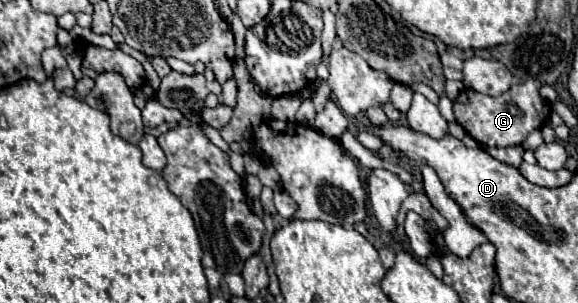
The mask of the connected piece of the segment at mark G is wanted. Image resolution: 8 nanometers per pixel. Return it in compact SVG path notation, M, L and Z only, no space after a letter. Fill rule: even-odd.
M526 81L520 85L512 85L506 93L498 97L482 95L474 89L464 89L458 99L454 101L454 115L456 121L466 129L470 137L474 137L478 143L490 147L508 147L508 145L520 145L526 141L530 131L536 127L542 127L548 121L550 105L546 99L540 97L538 87L542 83L538 81Z

